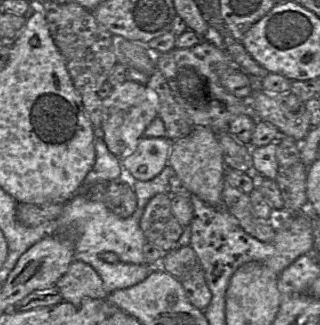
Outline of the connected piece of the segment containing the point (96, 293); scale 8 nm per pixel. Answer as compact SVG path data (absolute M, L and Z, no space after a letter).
M73 260L55 287L63 300L77 303L83 298L105 299L108 295L98 273L88 264Z

